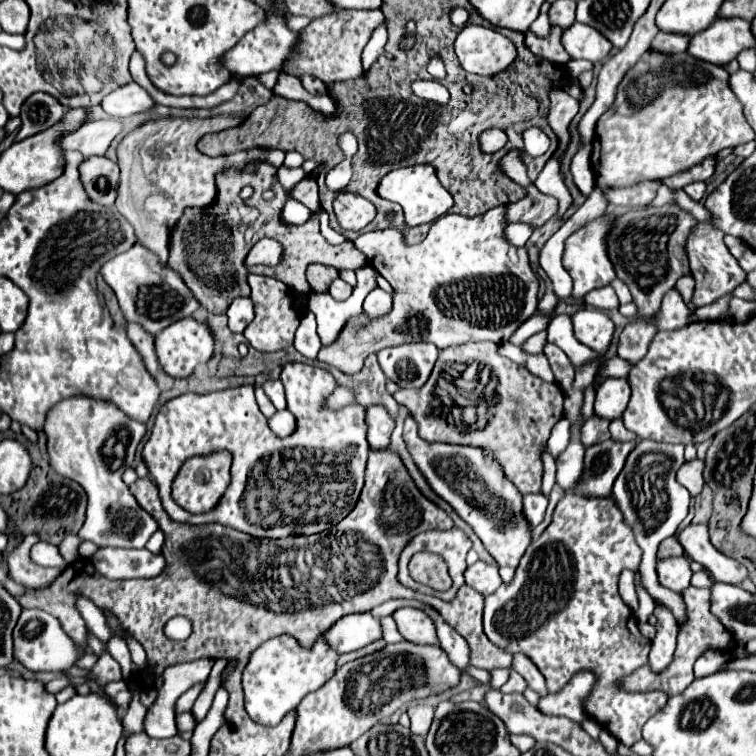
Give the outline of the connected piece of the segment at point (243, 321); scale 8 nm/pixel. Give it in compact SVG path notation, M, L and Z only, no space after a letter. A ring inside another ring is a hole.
M236 297L228 307L228 327L236 333L242 333L246 325L254 319L254 307L250 297Z

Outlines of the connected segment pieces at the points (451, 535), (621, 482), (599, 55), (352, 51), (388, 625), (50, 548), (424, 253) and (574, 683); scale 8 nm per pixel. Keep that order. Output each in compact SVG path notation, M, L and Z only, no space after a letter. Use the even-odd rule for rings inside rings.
M450 529L450 531L424 531L420 535L416 535L412 541L408 541L408 545L404 547L398 560L398 579L402 581L402 585L426 593L426 595L436 595L442 601L452 601L456 597L456 591L465 583L464 572L466 571L466 553L470 551L472 543L470 539L458 529ZM418 551L434 551L438 555L444 557L444 561L448 563L448 573L452 577L452 587L444 593L438 593L422 583L414 581L408 573L408 561Z
M638 441L636 449L628 455L628 461L624 469L620 471L618 479L614 481L612 497L616 499L618 509L624 515L624 521L632 527L636 541L642 549L642 563L640 563L640 573L642 573L642 583L648 589L648 593L666 603L674 617L680 623L686 623L688 613L684 599L678 593L672 593L670 589L664 589L658 583L658 573L656 573L656 551L658 545L666 539L672 537L678 525L686 519L688 515L688 505L690 505L690 493L676 481L676 471L684 463L684 445L672 445L672 443L658 443L658 441Z
M574 23L562 35L562 45L572 59L588 59L592 63L604 59L612 51L612 43L594 27Z
M336 11L332 15L312 20L309 25L300 31L302 47L298 53L296 69L304 69L306 73L316 75L326 85L336 81L348 81L362 77L362 63L360 53L364 45L370 41L374 29L384 21L382 11Z
M382 617L380 619L380 625L382 625L382 637L384 637L386 643L402 641L400 639L400 633L396 633L396 623L392 621L392 617Z
M40 541L30 549L30 559L42 567L60 567L60 569L66 567L66 561L60 557L58 547L46 541Z
M526 183L524 187L528 189L526 197L516 203L510 203L508 211L506 211L506 205L500 205L478 217L462 217L454 213L440 217L438 221L432 223L428 237L418 245L408 245L404 241L402 231L392 229L392 227L362 233L354 241L354 245L368 257L368 263L392 285L394 289L392 309L390 313L378 319L372 319L372 321L364 313L348 319L348 323L344 325L336 341L320 349L318 359L328 365L338 367L340 371L348 375L354 375L362 369L364 359L368 355L378 353L384 347L394 347L394 345L404 345L404 343L414 343L414 341L430 341L438 349L446 349L452 345L464 345L464 343L474 343L474 341L494 341L494 343L508 341L512 333L528 317L534 315L536 303L538 303L540 281L530 267L526 247L510 245L508 239L504 237L504 229L508 227L508 221L510 223L526 221L534 227L542 227L557 214L559 207L556 197L542 195L532 183Z
M584 669L578 671L576 677L572 677L558 693L548 693L546 697L540 699L538 707L542 713L556 713L564 715L572 721L584 721L586 711L584 711L584 701L592 693L596 685L596 673Z

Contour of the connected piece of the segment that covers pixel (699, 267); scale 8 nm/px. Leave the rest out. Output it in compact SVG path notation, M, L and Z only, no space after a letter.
M698 223L686 241L686 251L688 251L688 259L690 259L690 271L696 279L696 289L694 289L694 297L692 297L692 303L696 307L710 305L710 303L718 301L720 297L730 295L740 283L746 281L746 271L738 265L734 255L724 245L724 231L720 231L718 227L710 225L710 223Z

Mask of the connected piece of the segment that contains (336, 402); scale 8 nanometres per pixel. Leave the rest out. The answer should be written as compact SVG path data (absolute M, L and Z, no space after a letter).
M340 387L328 397L328 405L332 409L338 409L338 407L344 407L344 405L350 405L350 403L354 403L354 393L348 387Z

